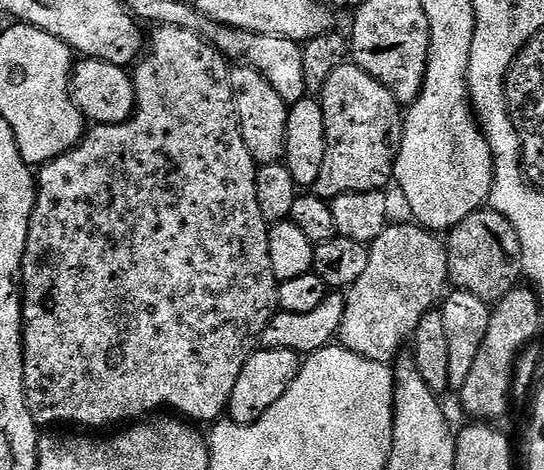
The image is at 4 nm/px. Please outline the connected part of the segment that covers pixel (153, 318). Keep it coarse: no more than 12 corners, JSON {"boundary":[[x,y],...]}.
{"boundary":[[196,30],[37,169],[35,424],[218,422],[277,309]]}

